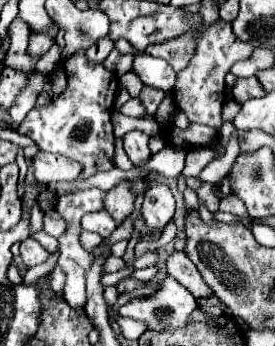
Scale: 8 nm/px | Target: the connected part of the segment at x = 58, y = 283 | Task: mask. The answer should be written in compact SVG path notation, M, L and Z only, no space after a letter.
M54 269L54 273L52 273L52 277L50 277L50 289L54 291L54 293L62 293L62 289L64 289L64 281L66 281L66 275L62 273L62 269Z

